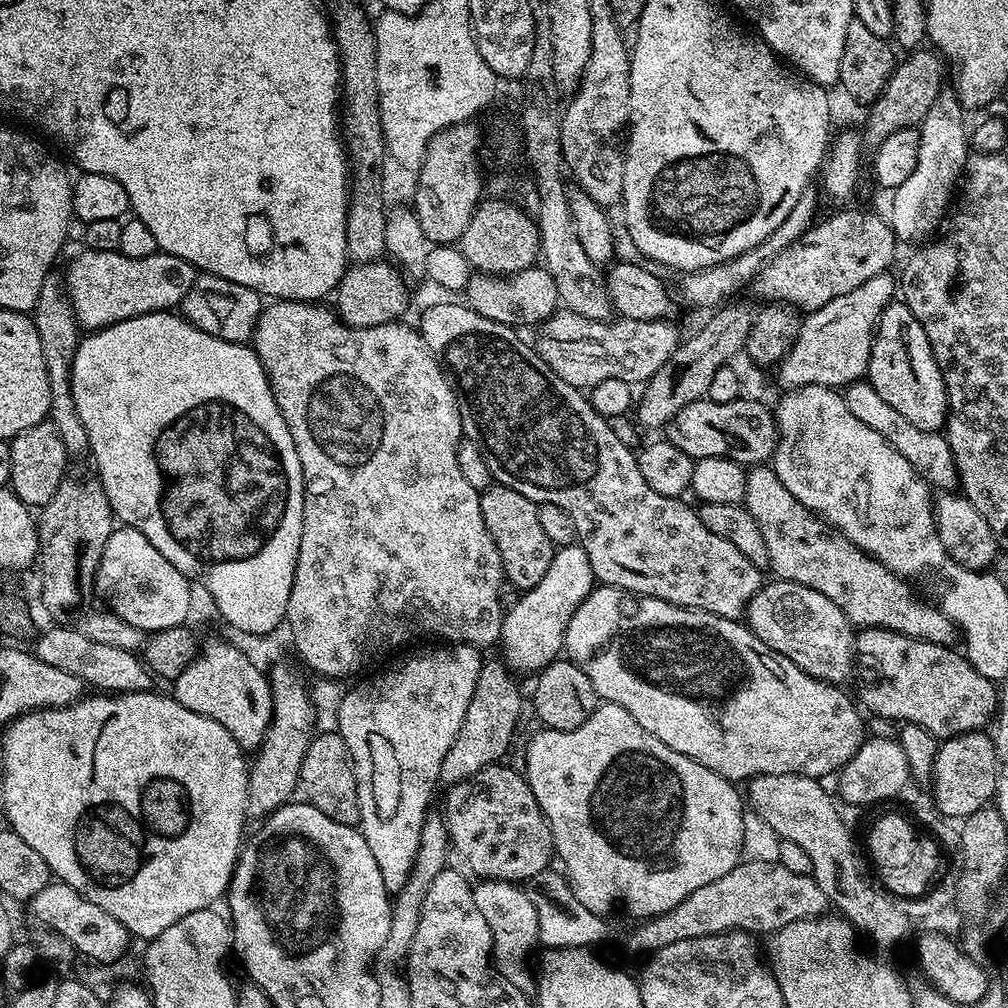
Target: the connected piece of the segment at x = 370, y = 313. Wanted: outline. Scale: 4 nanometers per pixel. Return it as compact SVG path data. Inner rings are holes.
M381 258L370 264L349 267L334 293L334 311L351 328L373 328L393 323L408 308L408 292L399 267Z

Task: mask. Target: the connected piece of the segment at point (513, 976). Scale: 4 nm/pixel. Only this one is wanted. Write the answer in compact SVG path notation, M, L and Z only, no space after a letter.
M481 879L472 889L474 902L482 918L486 918L486 926L490 926L492 939L492 962L501 976L505 976L518 990L532 994L536 990L534 972L528 969L528 955L532 947L537 947L538 914L534 911L534 902L530 902L527 891L519 883L510 880Z

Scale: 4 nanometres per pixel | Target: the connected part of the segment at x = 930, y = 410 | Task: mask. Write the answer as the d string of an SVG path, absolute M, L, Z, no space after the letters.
M902 302L888 304L880 315L880 321L876 323L876 337L872 340L866 380L874 386L882 402L890 402L898 414L906 417L906 422L918 426L923 432L940 432L945 427L948 418L948 391L940 367L932 353L926 330L922 330L922 322L918 322L912 310Z

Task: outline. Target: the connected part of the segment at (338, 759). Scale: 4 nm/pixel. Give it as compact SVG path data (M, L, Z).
M339 731L324 732L313 735L310 746L302 758L300 771L299 791L304 792L303 799L313 804L326 818L334 818L334 822L342 822L351 828L357 827L360 822L358 810L358 786L352 769L352 759L346 750L346 742L341 738Z

